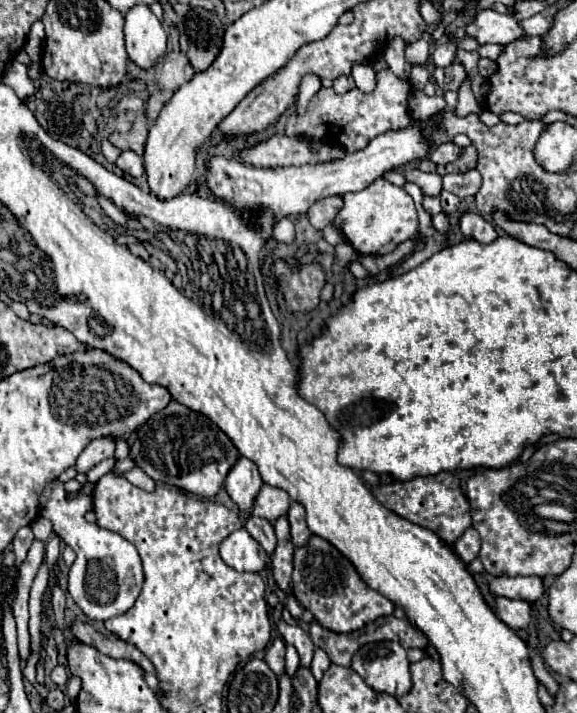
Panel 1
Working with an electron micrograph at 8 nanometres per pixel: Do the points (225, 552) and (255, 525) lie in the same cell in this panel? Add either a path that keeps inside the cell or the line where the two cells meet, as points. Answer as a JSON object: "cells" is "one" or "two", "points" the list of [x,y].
{"cells":"two","points":[[243,527],[256,542],[262,545],[262,548],[270,556]]}

